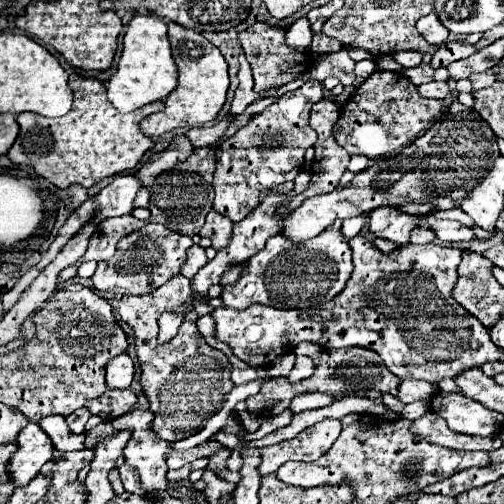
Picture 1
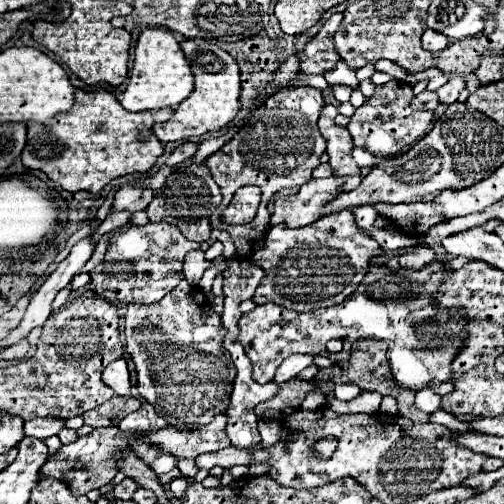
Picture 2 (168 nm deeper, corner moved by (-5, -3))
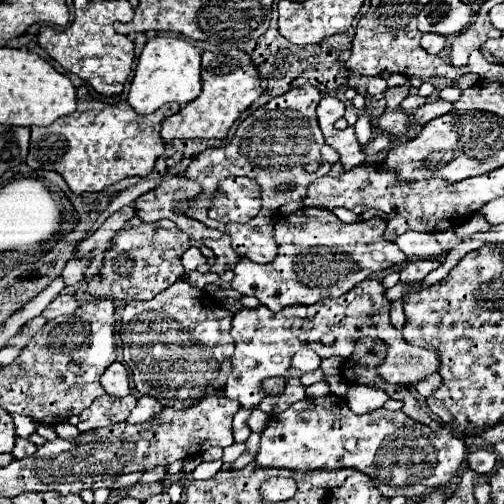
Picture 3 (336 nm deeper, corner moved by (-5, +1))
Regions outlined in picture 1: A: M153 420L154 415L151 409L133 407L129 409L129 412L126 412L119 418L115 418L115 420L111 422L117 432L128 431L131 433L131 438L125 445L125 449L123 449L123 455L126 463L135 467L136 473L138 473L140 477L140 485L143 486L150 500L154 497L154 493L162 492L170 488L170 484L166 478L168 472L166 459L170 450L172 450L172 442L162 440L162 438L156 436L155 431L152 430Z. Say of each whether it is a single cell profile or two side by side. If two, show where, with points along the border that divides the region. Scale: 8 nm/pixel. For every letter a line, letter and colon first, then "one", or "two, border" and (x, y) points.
A: one

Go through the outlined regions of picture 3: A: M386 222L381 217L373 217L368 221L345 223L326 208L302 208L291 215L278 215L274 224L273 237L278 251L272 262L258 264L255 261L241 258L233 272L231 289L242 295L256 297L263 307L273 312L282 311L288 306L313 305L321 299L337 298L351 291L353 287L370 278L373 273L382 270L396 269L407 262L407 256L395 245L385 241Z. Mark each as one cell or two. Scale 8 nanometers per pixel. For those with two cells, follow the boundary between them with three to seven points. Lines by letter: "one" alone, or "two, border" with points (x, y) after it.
A: one

